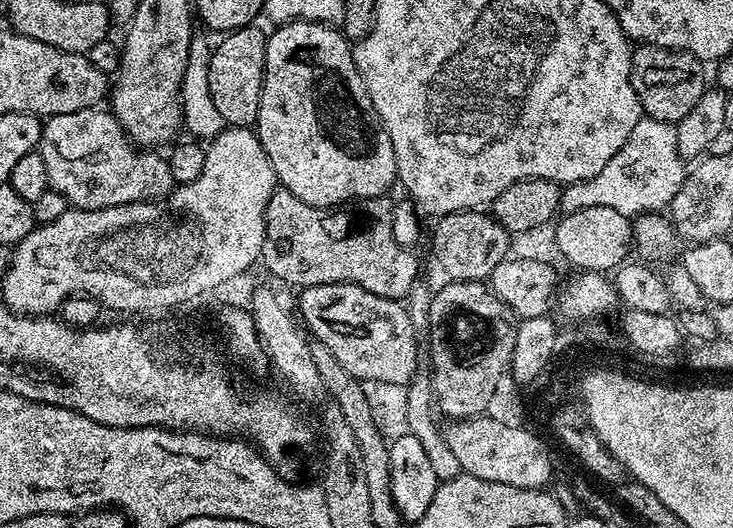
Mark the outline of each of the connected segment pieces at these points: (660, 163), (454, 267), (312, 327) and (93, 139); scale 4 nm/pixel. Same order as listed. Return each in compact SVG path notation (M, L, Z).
M642 118L630 130L630 138L622 142L622 150L602 166L602 171L561 191L560 212L586 210L586 206L610 206L610 210L618 210L618 214L629 218L644 212L663 213L671 205L674 194L678 194L685 175L686 164L678 154L675 124Z
M487 211L451 212L439 217L435 224L432 252L449 281L487 281L494 266L501 264L509 255L510 233Z
M319 284L303 289L299 295L298 316L307 335L322 342L342 369L356 380L373 380L380 386L412 383L420 360L420 348L416 345L418 333L401 301L370 294L370 290L353 284Z
M99 107L87 108L43 121L38 151L46 162L49 189L66 197L71 207L86 210L132 204L135 200L156 202L171 196L174 181L167 159L159 156L159 151L141 150L129 140L111 111L100 111Z

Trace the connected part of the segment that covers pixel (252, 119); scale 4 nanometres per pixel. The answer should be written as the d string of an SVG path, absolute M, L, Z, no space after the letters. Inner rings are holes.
M257 26L234 29L206 60L210 98L222 114L225 125L233 128L252 128L258 118L258 102L262 102L262 82L266 66L268 36Z

